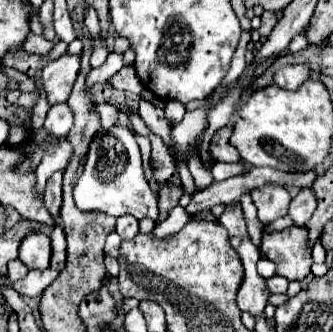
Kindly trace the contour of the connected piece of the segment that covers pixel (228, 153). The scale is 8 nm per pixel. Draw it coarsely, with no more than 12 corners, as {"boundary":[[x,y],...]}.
{"boundary":[[226,126],[210,144],[214,162],[236,162],[238,150],[228,144],[232,128]]}

